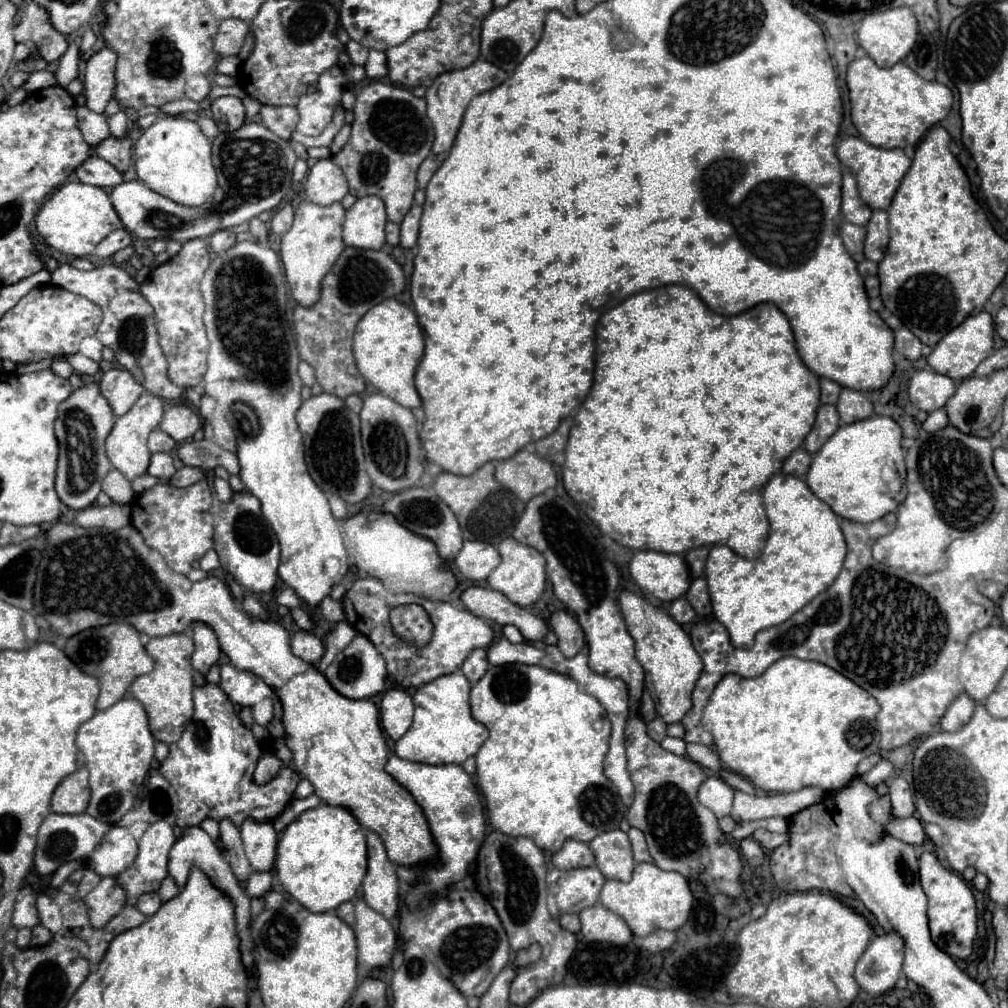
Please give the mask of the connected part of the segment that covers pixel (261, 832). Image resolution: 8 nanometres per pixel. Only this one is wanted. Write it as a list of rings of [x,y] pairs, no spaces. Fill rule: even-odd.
[[[246,819],[240,825],[240,835],[250,865],[256,871],[270,871],[274,865],[278,843],[278,833],[272,821],[256,823],[256,819]]]

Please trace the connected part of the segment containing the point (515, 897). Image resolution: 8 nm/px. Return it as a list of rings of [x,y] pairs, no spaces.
[[[492,831],[478,853],[476,867],[476,885],[494,905],[508,933],[512,951],[530,947],[532,943],[542,945],[540,961],[528,969],[520,969],[510,987],[510,1001],[514,1005],[526,1005],[542,989],[558,985],[564,979],[568,959],[574,953],[578,939],[574,933],[562,929],[546,909],[546,861],[532,839],[510,837],[500,831]]]

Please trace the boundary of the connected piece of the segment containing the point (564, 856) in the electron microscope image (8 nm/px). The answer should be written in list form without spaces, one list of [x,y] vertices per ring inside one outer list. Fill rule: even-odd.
[[[568,839],[560,851],[552,855],[552,863],[558,869],[576,869],[576,867],[590,867],[594,865],[594,855],[588,843]]]

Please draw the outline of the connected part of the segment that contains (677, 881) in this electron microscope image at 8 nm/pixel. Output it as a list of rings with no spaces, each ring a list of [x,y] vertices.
[[[638,863],[628,883],[608,879],[600,893],[600,903],[620,915],[636,937],[650,935],[656,929],[680,929],[692,911],[692,891],[678,871],[662,871],[654,863]]]

